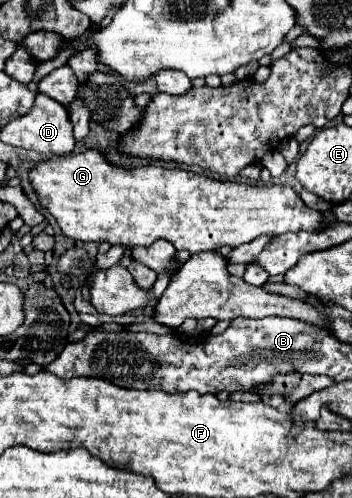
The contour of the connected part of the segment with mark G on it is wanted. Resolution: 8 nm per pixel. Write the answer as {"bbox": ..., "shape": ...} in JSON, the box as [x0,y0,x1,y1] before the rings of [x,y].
{"bbox":[29,149,321,253],"shape":[[[87,149],[83,153],[71,153],[71,155],[63,155],[63,157],[51,157],[51,159],[43,159],[39,161],[31,171],[29,171],[29,181],[31,181],[31,187],[33,191],[37,193],[41,205],[55,217],[55,221],[59,223],[63,235],[75,239],[75,241],[109,241],[111,245],[125,245],[125,247],[135,247],[135,245],[151,245],[155,243],[157,239],[167,239],[175,245],[175,249],[187,249],[191,253],[199,253],[199,251],[213,251],[213,249],[219,249],[223,245],[229,245],[229,247],[239,247],[243,243],[249,243],[253,241],[255,237],[259,235],[281,235],[281,233],[287,233],[287,231],[315,231],[317,227],[321,227],[321,213],[315,211],[315,209],[309,209],[301,197],[293,191],[291,185],[247,185],[247,183],[235,183],[235,181],[217,181],[217,179],[211,179],[207,175],[199,175],[199,173],[191,173],[191,171],[185,171],[185,169],[165,169],[165,167],[159,167],[159,165],[143,165],[143,167],[135,167],[135,169],[123,169],[123,167],[117,167],[113,163],[107,161],[107,157],[103,155],[103,151],[97,151],[97,149]]]}

